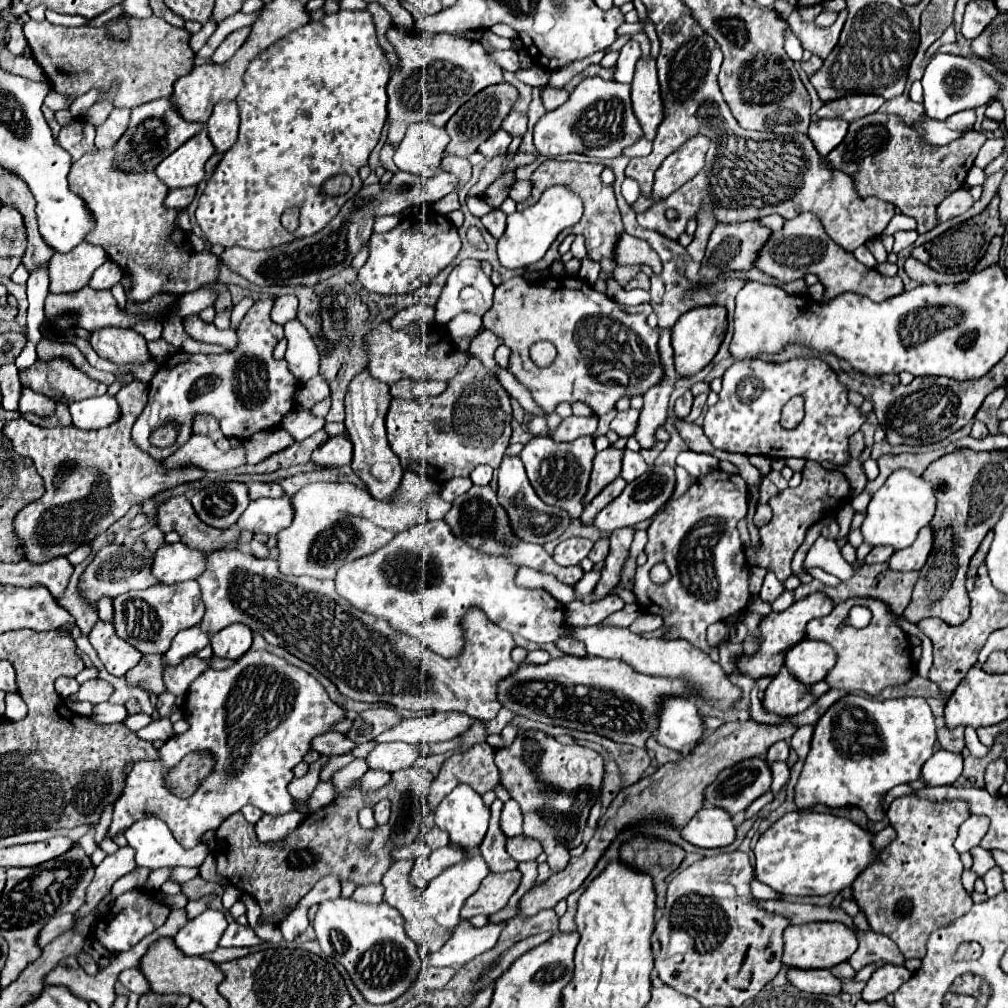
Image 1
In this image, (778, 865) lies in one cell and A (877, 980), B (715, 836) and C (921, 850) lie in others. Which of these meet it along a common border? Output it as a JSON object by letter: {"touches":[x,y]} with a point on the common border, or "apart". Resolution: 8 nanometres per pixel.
{"A":"apart","B":"apart","C":{"touches":[864,870]}}

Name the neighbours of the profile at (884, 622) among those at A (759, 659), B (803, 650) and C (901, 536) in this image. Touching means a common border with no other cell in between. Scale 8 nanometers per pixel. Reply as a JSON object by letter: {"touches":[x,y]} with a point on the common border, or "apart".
{"A":{"touches":[817,617]},"B":{"touches":[832,648]},"C":"apart"}

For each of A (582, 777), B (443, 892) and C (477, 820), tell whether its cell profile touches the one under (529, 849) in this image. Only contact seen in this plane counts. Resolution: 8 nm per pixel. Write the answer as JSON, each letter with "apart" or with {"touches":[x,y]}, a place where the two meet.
{"A":{"touches":[535,839]},"B":"apart","C":"apart"}

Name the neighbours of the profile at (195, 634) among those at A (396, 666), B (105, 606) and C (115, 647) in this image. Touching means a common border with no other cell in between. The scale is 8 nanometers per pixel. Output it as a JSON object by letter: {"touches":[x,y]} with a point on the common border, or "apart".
{"A":{"touches":[204,630]},"B":"apart","C":"apart"}

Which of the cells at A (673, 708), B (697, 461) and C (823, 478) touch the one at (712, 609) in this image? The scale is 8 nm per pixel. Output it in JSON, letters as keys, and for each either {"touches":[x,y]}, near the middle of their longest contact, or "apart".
{"A":"apart","B":{"touches":[707,474]},"C":{"touches":[746,557]}}

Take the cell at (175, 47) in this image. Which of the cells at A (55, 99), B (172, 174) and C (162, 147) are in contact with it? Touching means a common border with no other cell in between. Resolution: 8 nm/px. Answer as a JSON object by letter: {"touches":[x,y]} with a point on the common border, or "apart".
{"A":{"touches":[62,94]},"B":"apart","C":{"touches":[150,101]}}

